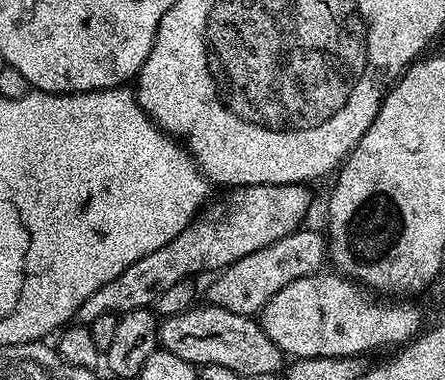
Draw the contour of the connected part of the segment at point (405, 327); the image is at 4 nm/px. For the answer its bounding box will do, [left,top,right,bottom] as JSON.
[262,271,423,360]

